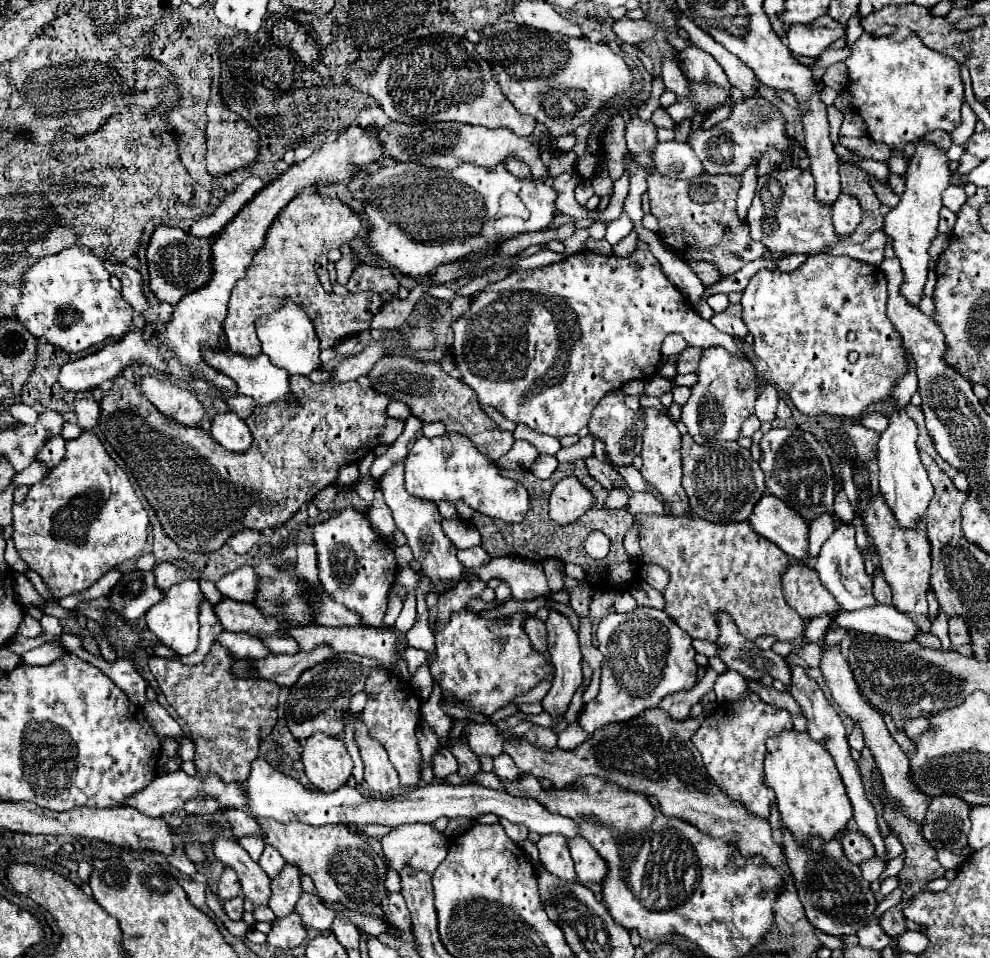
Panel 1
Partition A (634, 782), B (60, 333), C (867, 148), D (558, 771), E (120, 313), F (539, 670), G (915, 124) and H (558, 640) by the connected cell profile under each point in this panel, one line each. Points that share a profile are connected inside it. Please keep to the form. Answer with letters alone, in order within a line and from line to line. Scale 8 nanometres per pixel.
A D
B E
C
F
G
H

